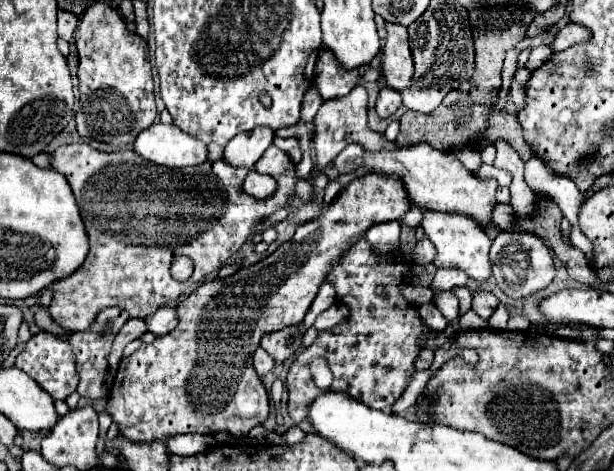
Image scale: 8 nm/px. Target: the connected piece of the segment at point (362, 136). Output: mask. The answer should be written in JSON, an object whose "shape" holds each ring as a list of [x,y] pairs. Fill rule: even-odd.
{"shape":[[[355,86],[345,98],[337,98],[337,102],[323,102],[317,116],[317,134],[313,138],[315,152],[317,152],[317,166],[309,174],[307,180],[313,180],[315,172],[321,172],[327,164],[333,162],[333,158],[351,142],[365,146],[371,152],[379,150],[393,150],[397,144],[389,141],[384,134],[369,130],[367,126],[367,90],[363,86]]]}

